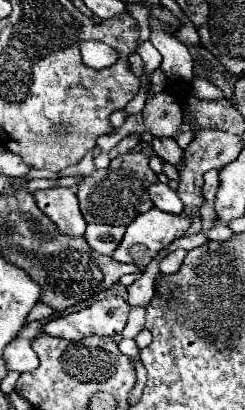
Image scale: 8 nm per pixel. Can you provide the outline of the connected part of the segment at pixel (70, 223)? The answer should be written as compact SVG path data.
M52 187L44 191L36 191L34 199L38 207L54 221L60 233L68 237L84 237L86 221L78 209L78 197L74 191L64 187Z

